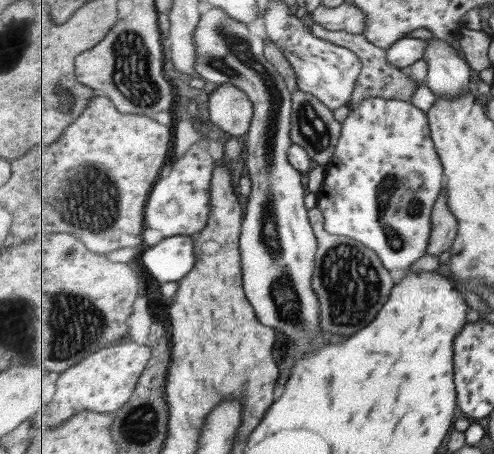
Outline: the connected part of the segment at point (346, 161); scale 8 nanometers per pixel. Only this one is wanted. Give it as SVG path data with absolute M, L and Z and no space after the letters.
M371 96L357 108L350 108L342 122L341 138L327 164L322 190L316 206L322 210L327 232L349 236L379 255L388 270L407 270L427 254L434 232L432 212L445 188L445 168L431 136L426 112L409 101Z

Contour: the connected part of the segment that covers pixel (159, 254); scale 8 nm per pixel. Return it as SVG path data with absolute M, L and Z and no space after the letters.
M191 235L165 237L156 246L147 248L141 258L145 270L159 283L179 284L195 268L194 240Z

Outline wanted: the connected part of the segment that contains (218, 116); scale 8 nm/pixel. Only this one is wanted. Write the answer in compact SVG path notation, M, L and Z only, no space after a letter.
M223 84L210 88L209 118L233 137L250 131L254 120L254 101L241 88Z

